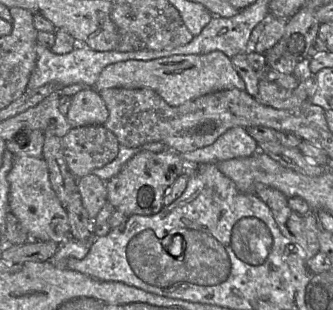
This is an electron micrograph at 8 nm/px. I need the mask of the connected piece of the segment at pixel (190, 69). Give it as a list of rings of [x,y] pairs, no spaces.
[[[212,51],[202,55],[176,54],[149,61],[127,60],[108,65],[101,72],[94,89],[101,92],[109,88],[149,88],[169,105],[179,106],[221,90],[246,90],[246,85],[231,59],[221,51]]]

